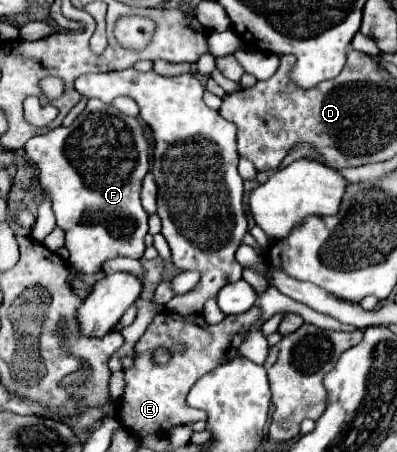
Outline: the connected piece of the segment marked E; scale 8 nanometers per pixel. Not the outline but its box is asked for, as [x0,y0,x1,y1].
[118,306,258,434]

